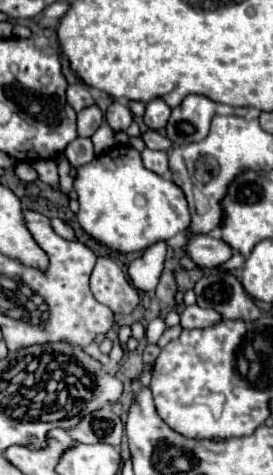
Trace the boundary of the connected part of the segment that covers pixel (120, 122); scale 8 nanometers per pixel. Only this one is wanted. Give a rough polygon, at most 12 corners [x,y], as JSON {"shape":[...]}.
{"shape":[[114,101],[106,111],[106,121],[114,131],[126,131],[132,113]]}

